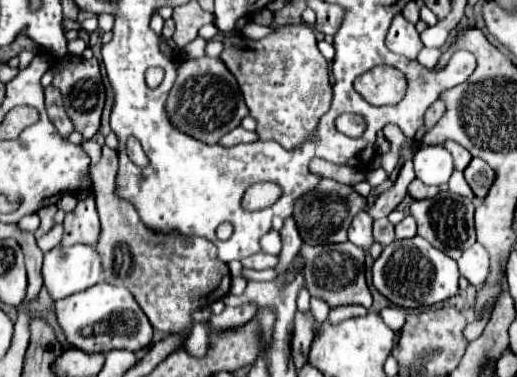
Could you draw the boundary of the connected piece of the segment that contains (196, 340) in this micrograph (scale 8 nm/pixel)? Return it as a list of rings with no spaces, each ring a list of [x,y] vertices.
[[[200,323],[200,325],[196,325],[194,329],[192,329],[192,335],[190,335],[190,339],[186,339],[186,343],[184,343],[184,347],[188,347],[188,351],[192,353],[192,355],[196,355],[196,357],[202,357],[204,353],[206,353],[206,349],[208,349],[208,341],[206,341],[208,337],[206,337],[206,329],[204,329],[204,323]]]

